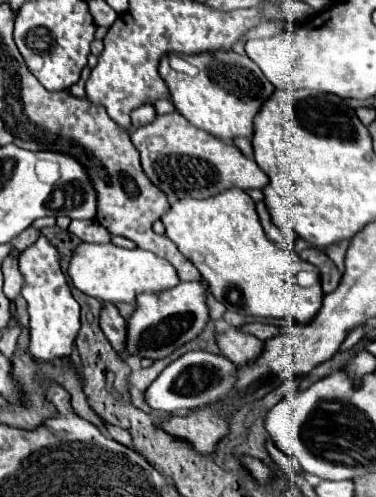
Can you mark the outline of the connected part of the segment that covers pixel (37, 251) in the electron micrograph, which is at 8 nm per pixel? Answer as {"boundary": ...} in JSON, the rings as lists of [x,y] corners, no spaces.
{"boundary":[[[45,236],[33,248],[27,248],[19,256],[19,270],[25,276],[25,286],[21,296],[29,304],[29,354],[37,362],[53,362],[69,358],[73,352],[75,336],[81,328],[79,322],[79,304],[73,300],[67,280],[59,268],[57,250],[49,244]]]}

